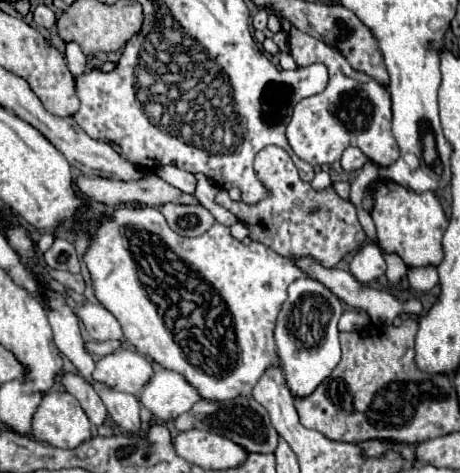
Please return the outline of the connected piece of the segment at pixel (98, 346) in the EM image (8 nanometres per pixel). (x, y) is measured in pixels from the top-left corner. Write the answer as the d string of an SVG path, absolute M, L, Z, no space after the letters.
M106 341L106 343L85 343L85 349L90 351L90 354L94 355L108 355L110 353L114 353L114 351L118 351L120 349L120 341Z

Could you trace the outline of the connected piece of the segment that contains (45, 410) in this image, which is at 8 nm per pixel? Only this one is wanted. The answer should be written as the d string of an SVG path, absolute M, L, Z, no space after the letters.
M50 391L44 395L38 411L34 413L34 423L32 423L32 437L38 439L40 443L48 443L58 449L74 449L82 445L84 441L90 441L98 435L94 423L86 417L84 409L76 401L74 395L66 391Z

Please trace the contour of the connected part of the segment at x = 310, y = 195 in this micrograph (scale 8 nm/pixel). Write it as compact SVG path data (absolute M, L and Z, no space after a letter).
M274 145L262 149L256 155L254 165L258 179L268 189L272 189L272 195L268 195L256 205L246 205L242 201L233 201L228 197L226 189L220 189L214 199L250 229L252 241L260 241L284 257L312 255L322 261L324 267L336 267L336 263L344 255L358 251L366 243L366 233L358 221L356 207L352 205L352 201L342 199L332 187L316 191L310 183L304 183L298 177L296 165L284 149L278 149Z

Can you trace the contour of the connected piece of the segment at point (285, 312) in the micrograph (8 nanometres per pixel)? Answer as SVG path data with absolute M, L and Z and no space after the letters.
M310 277L296 279L288 287L288 299L280 309L276 323L276 347L286 373L286 383L292 395L310 395L338 365L340 343L338 343L338 319L342 315L340 299L326 289L322 283Z

